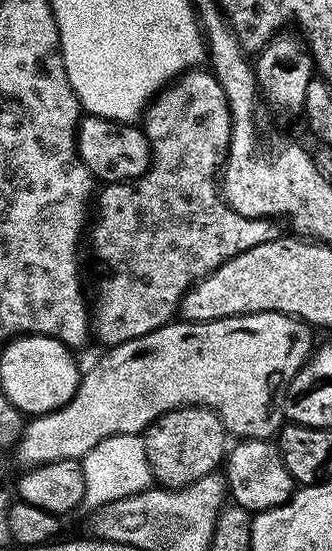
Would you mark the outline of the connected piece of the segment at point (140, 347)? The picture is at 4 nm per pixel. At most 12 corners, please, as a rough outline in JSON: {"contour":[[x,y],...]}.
{"contour":[[287,313],[175,319],[109,346],[27,420],[26,467],[77,461],[205,405],[227,434],[270,413],[315,330]]}

